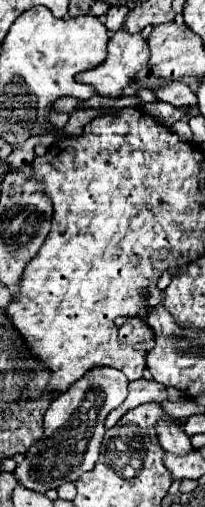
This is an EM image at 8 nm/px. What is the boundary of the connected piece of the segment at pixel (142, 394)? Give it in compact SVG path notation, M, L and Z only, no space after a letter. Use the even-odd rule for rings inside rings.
M139 378L139 380L133 380L129 382L129 396L125 398L125 402L121 406L117 406L105 420L105 428L111 428L117 424L117 420L131 408L137 408L139 404L145 404L145 402L165 402L169 400L167 398L167 388L155 380L145 380L145 378Z

